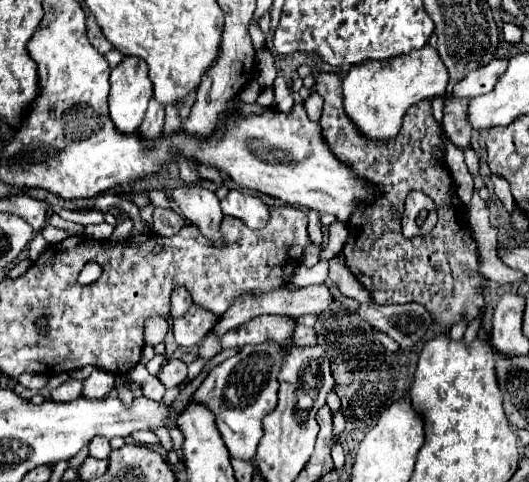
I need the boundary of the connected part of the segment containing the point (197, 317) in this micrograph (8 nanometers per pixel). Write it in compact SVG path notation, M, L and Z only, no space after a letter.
M193 305L183 317L175 319L173 323L173 335L181 347L195 347L203 341L203 337L211 331L215 325L215 315Z

